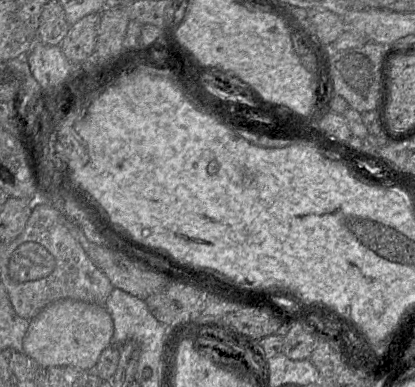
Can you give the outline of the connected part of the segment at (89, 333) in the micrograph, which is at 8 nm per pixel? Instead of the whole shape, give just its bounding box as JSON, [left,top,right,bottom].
[23,299,113,370]

